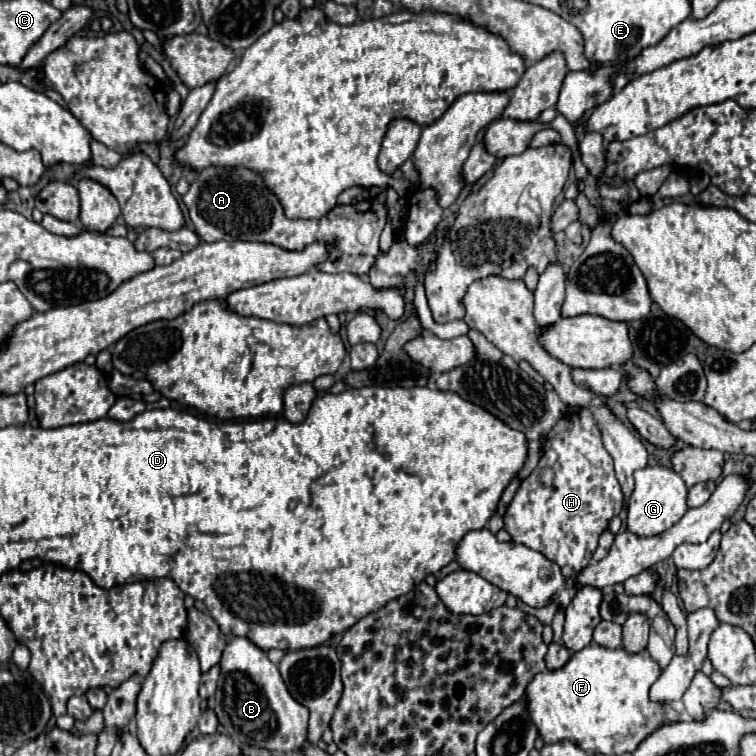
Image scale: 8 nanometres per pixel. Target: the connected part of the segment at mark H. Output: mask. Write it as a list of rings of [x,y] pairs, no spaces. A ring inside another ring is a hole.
[[[580,409],[578,413],[570,413],[562,417],[556,423],[556,429],[552,429],[546,435],[542,449],[544,453],[538,461],[538,467],[522,481],[518,493],[514,495],[504,515],[504,529],[510,533],[514,543],[522,543],[522,545],[528,545],[530,549],[544,553],[550,561],[560,565],[566,577],[574,577],[590,563],[592,553],[598,545],[598,537],[602,535],[602,531],[606,531],[610,519],[622,511],[624,495],[612,469],[612,457],[604,449],[600,431],[596,429],[596,423],[592,419],[592,413],[588,413],[588,409]],[[544,467],[552,467],[556,473],[552,487],[544,487],[538,483],[538,473]]]

